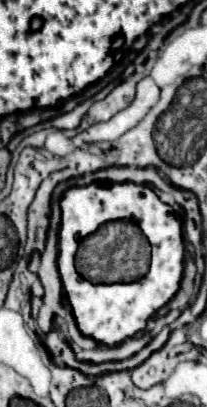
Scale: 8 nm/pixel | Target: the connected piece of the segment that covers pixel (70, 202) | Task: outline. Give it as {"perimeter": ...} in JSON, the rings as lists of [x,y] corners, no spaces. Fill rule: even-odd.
{"perimeter":[[[123,182],[123,184],[89,184],[89,186],[75,186],[69,188],[61,200],[61,228],[59,228],[59,274],[63,280],[67,302],[73,310],[79,330],[107,346],[115,346],[125,338],[131,338],[139,330],[145,328],[147,320],[165,306],[175,292],[179,290],[179,282],[183,276],[183,258],[185,258],[185,244],[183,244],[183,228],[181,222],[175,218],[169,204],[161,202],[159,196],[143,184]],[[109,220],[133,220],[139,224],[143,234],[153,244],[153,258],[151,268],[137,282],[115,282],[115,284],[91,284],[89,280],[81,278],[75,270],[75,252],[79,240],[87,234],[93,234],[101,224]]]}

